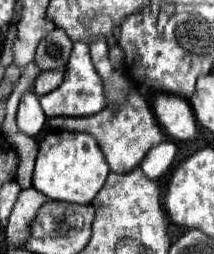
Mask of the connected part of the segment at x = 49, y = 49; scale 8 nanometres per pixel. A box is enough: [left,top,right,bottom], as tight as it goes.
[36,29,72,71]

